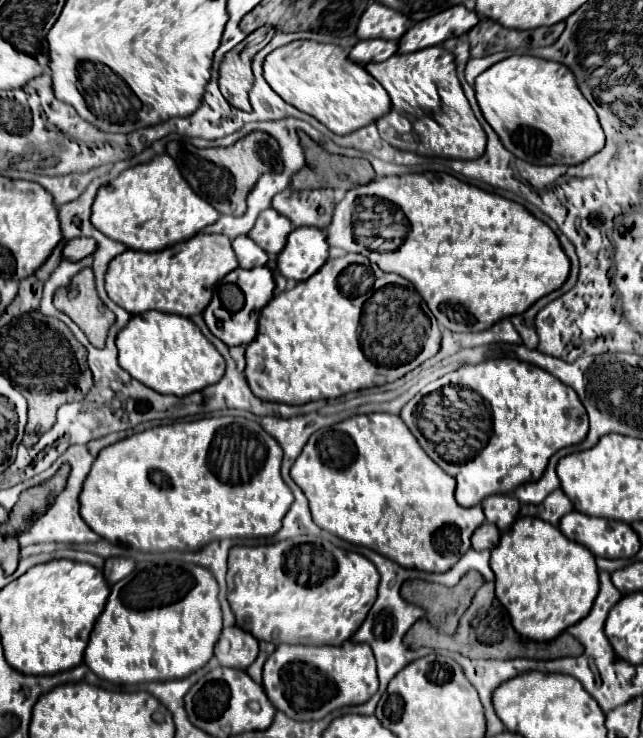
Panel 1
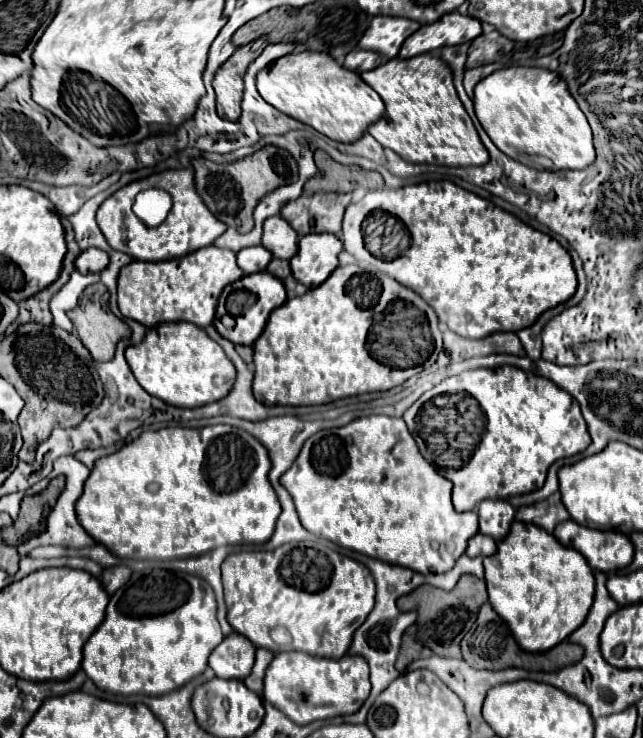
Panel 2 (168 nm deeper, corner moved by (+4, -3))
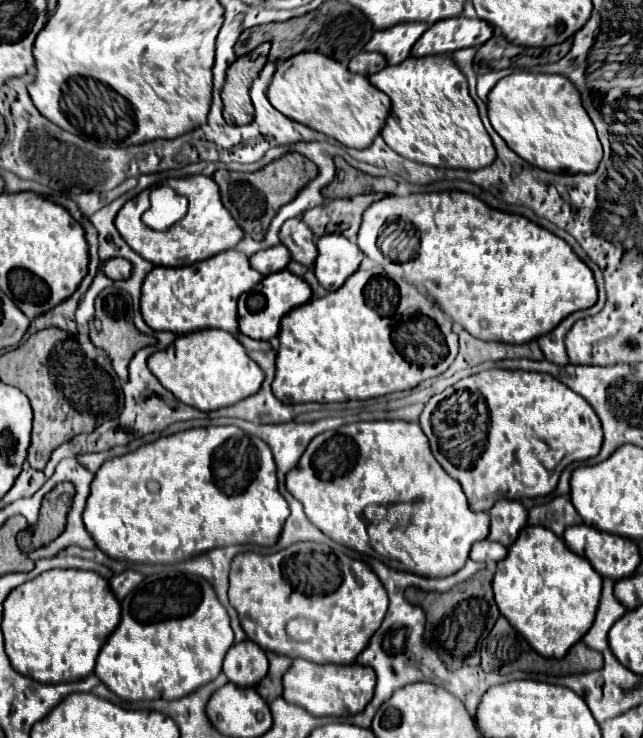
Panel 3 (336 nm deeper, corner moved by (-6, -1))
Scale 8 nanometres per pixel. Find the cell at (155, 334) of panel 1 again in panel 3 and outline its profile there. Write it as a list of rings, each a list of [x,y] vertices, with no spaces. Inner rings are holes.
[[[217,329],[179,335],[167,351],[159,351],[149,357],[149,369],[167,391],[199,411],[215,411],[235,405],[255,395],[265,379],[265,373],[247,355],[245,347],[231,333]]]

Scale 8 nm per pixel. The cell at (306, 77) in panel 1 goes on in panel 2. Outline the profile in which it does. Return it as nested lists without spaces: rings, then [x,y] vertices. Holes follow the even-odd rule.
[[[295,51],[295,53],[279,57],[277,61],[269,63],[267,67],[263,67],[257,75],[257,91],[261,93],[261,97],[267,103],[271,103],[281,113],[289,113],[293,119],[299,119],[301,123],[311,125],[315,131],[323,133],[325,137],[343,141],[343,143],[357,141],[371,123],[381,119],[381,115],[385,111],[379,95],[355,71],[345,69],[331,55],[315,53],[315,51]]]

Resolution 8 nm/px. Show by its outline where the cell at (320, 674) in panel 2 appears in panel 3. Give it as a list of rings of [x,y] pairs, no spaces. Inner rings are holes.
[[[295,659],[291,669],[283,675],[283,699],[307,709],[311,715],[355,715],[373,699],[375,671],[357,663],[351,665],[317,665],[305,659]]]

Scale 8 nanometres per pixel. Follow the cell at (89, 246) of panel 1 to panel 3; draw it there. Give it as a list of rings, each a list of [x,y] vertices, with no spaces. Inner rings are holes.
[[[121,257],[111,259],[103,265],[103,273],[107,277],[111,277],[113,281],[115,279],[127,279],[127,277],[131,277],[131,263],[127,259],[121,259]]]

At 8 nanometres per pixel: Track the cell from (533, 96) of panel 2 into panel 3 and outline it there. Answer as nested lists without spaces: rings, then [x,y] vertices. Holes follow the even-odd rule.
[[[513,73],[493,87],[487,107],[493,129],[531,165],[563,175],[593,173],[599,167],[603,149],[597,131],[579,101],[579,91],[565,77]]]

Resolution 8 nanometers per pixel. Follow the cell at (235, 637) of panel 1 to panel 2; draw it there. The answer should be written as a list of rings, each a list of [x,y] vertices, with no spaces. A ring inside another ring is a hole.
[[[227,635],[211,653],[209,667],[223,679],[245,679],[251,673],[255,661],[255,645],[239,635]]]

